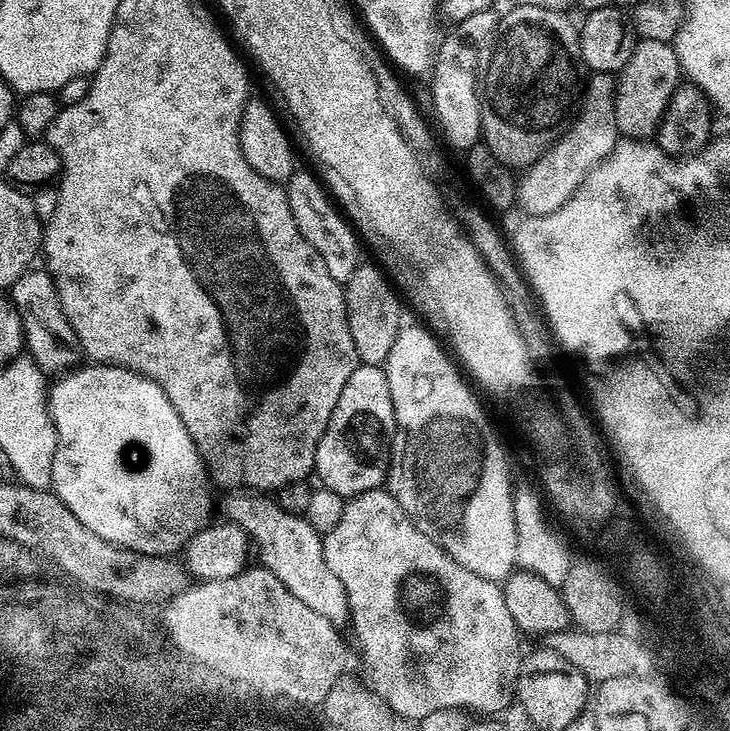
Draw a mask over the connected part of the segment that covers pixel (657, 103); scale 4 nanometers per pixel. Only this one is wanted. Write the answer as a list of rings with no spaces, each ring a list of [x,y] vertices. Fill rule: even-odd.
[[[647,38],[637,39],[616,81],[614,118],[617,129],[628,138],[651,137],[659,128],[660,119],[668,109],[668,102],[681,82],[682,73],[678,54],[672,44]]]

